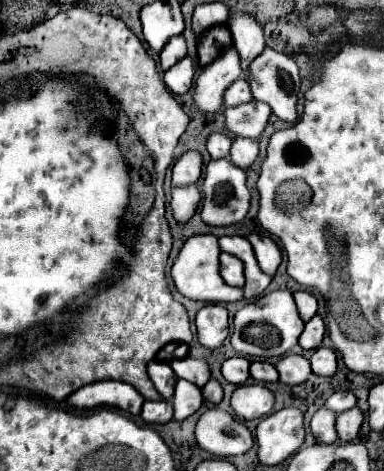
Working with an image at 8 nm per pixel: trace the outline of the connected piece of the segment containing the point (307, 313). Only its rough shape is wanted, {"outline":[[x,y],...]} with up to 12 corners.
{"outline":[[309,291],[295,297],[301,319],[309,321],[317,313],[317,299]]}

